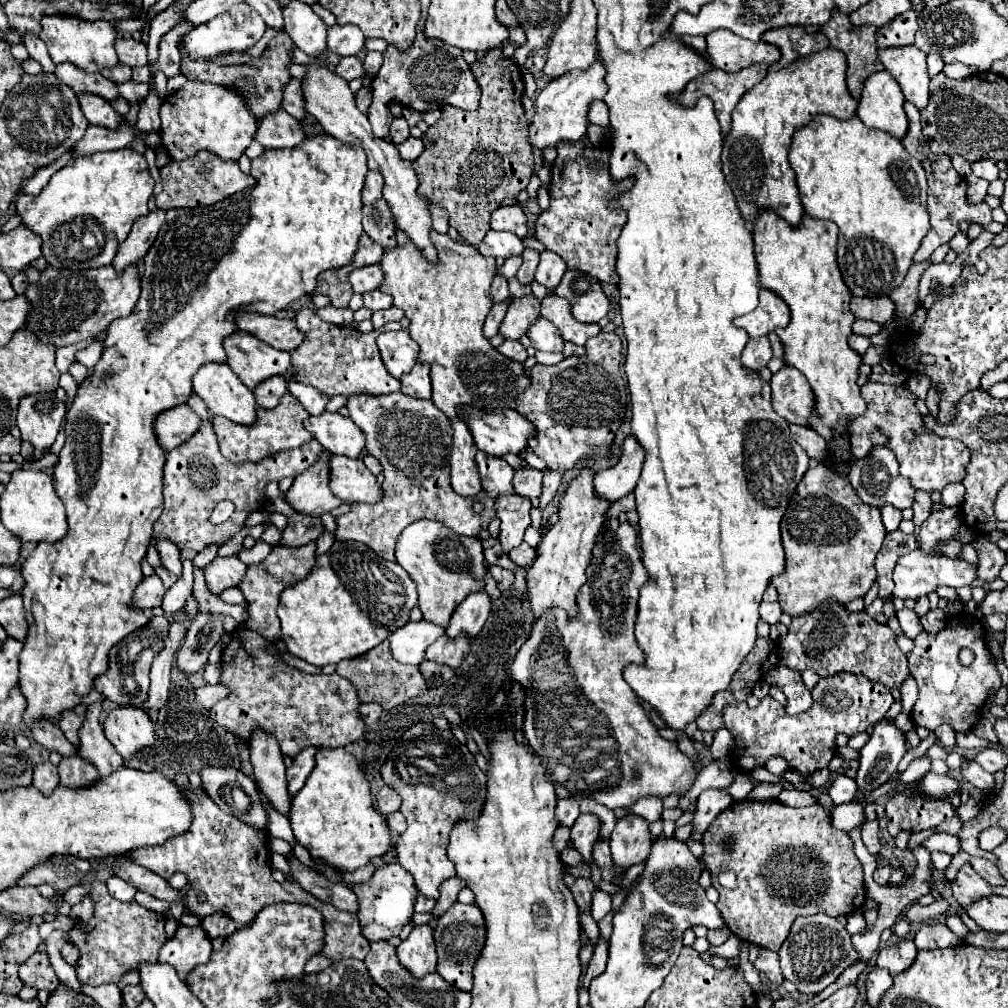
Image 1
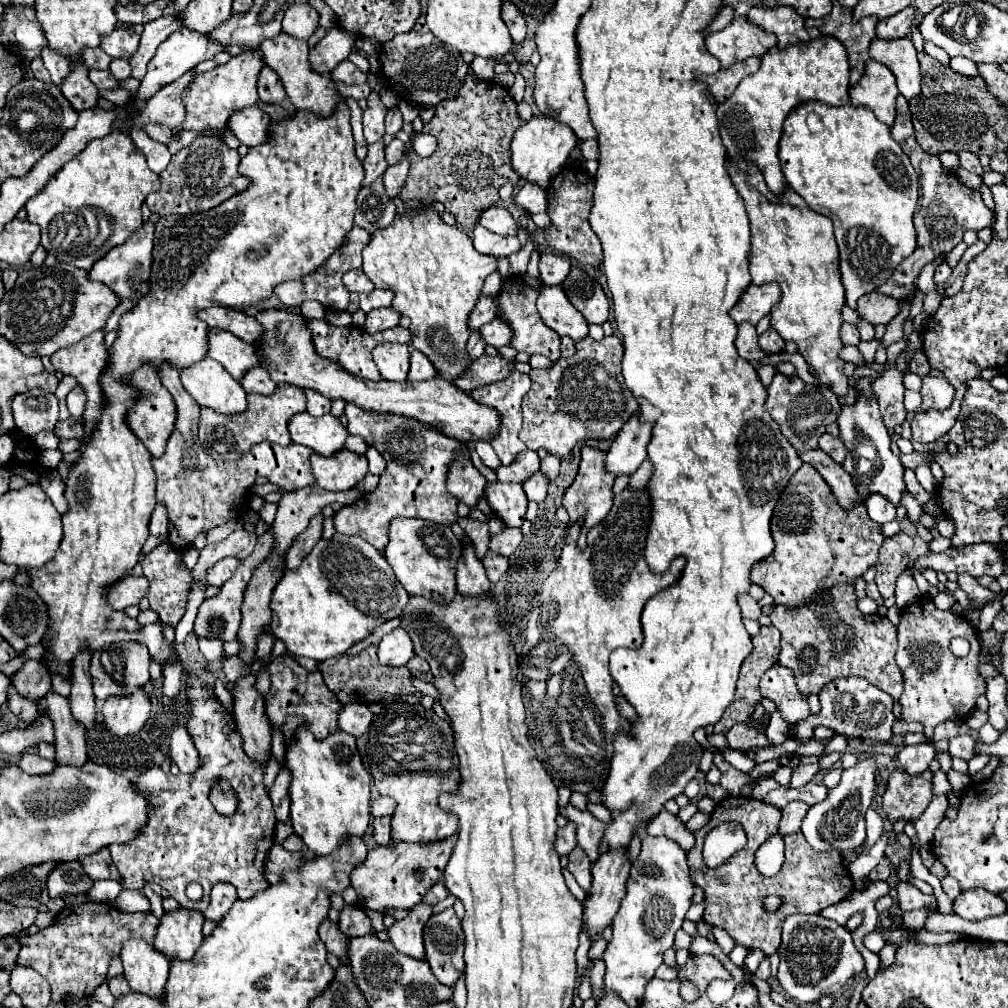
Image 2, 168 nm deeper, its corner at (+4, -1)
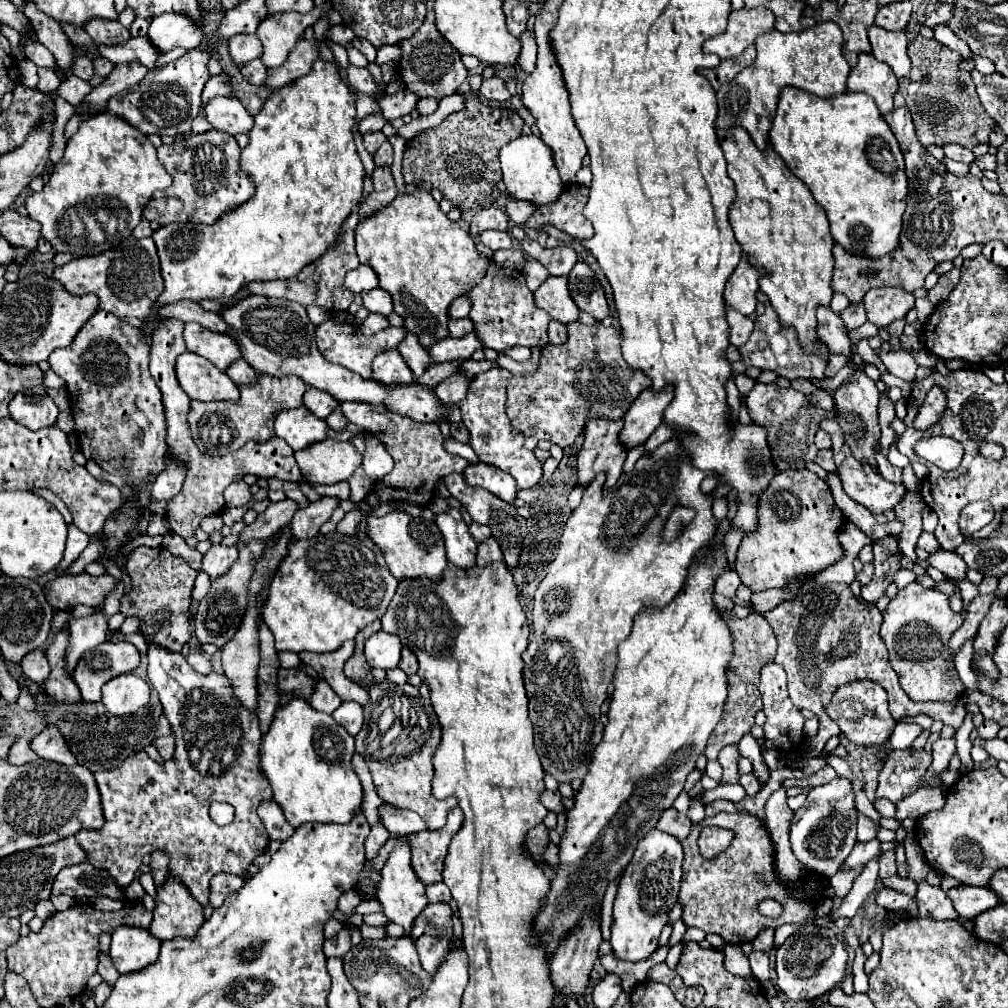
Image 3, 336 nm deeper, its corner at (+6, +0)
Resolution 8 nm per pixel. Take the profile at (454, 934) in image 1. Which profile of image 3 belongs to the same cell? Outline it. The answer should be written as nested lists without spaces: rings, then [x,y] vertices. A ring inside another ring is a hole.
[[[448,903],[428,905],[412,925],[412,941],[418,949],[422,967],[434,975],[448,957],[452,939],[452,909]]]

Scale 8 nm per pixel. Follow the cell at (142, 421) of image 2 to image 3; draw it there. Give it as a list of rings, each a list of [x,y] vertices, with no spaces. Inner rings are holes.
[[[106,311],[94,313],[94,317],[78,331],[72,345],[56,349],[50,357],[50,369],[66,383],[72,401],[74,433],[80,443],[80,451],[86,459],[96,459],[108,473],[124,473],[130,479],[144,479],[150,473],[160,473],[166,467],[166,417],[160,397],[160,389],[148,371],[150,341],[136,329],[122,323],[118,317]]]

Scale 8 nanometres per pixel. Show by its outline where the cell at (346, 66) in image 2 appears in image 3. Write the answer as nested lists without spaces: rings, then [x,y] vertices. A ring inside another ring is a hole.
[[[348,65],[346,71],[348,71],[348,81],[350,81],[350,85],[352,85],[354,89],[358,89],[358,91],[362,91],[362,93],[368,93],[370,97],[374,97],[374,95],[380,93],[380,89],[376,87],[376,83],[374,83],[372,75],[368,73],[368,69]]]

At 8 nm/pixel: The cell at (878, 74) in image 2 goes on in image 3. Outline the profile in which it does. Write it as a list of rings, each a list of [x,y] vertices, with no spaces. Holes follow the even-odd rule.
[[[862,53],[858,57],[858,65],[850,71],[846,91],[870,95],[880,113],[886,115],[892,109],[892,97],[898,91],[898,79],[886,63],[880,63],[874,55]]]

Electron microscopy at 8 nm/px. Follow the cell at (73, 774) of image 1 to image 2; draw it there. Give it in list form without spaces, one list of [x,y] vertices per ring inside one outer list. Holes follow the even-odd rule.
[[[50,690],[46,696],[46,710],[54,722],[56,736],[56,760],[66,766],[82,766],[86,762],[86,740],[84,726],[72,716],[70,700]]]

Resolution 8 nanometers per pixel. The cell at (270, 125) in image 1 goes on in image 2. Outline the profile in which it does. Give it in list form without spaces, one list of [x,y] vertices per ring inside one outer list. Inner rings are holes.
[[[246,106],[242,110],[234,110],[228,118],[228,128],[232,134],[246,146],[256,146],[260,142],[266,142],[270,118],[258,110],[256,106]]]

